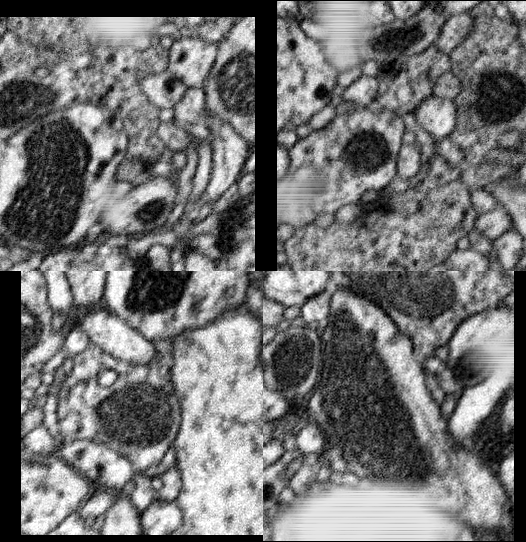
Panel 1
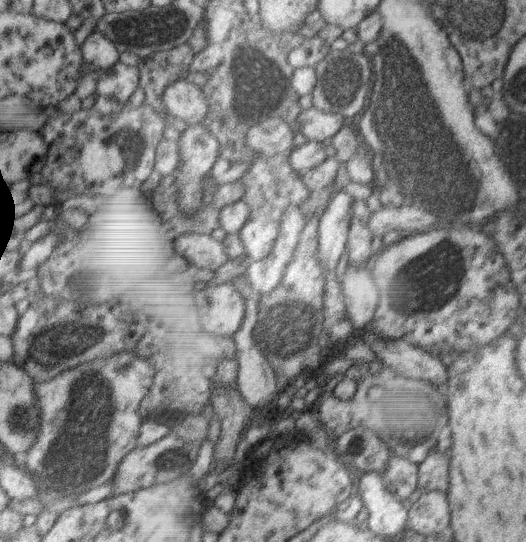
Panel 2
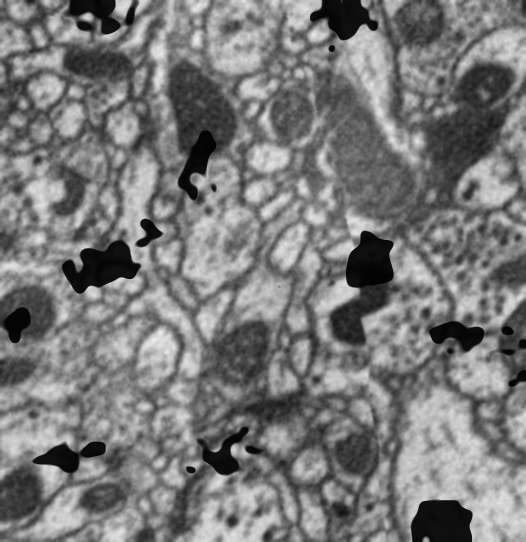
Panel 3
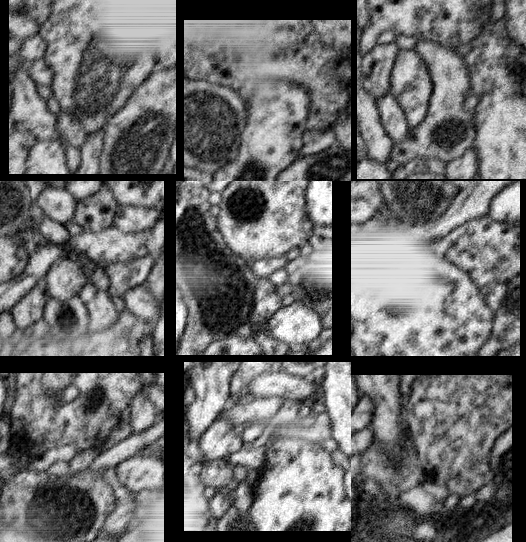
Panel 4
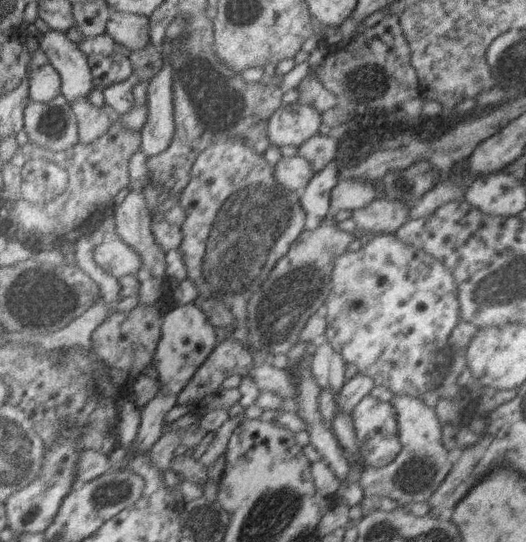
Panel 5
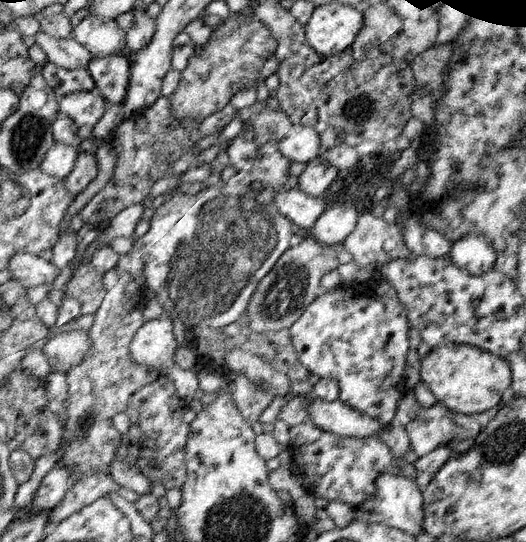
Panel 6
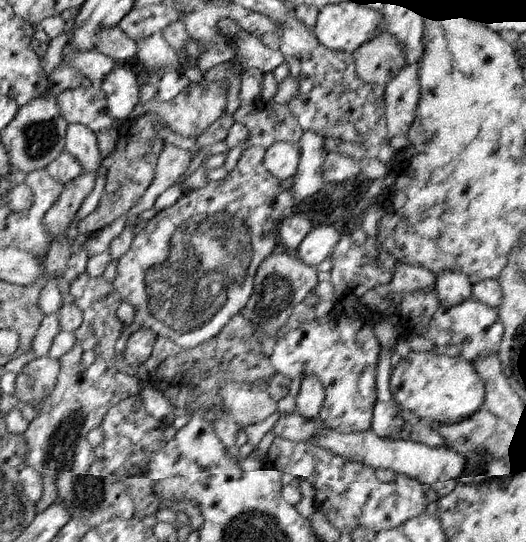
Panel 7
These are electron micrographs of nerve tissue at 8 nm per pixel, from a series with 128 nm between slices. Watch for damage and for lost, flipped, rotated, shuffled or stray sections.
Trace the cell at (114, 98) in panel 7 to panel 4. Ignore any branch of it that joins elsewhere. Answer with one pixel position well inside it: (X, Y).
(129, 219)

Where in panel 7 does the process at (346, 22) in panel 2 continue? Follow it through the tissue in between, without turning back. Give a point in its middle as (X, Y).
(344, 26)

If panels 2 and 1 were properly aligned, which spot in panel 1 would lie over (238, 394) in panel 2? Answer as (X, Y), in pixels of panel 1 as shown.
(204, 149)

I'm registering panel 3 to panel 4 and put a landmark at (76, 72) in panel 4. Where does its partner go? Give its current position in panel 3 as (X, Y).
(197, 258)

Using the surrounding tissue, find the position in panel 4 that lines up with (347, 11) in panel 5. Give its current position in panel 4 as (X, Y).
(357, 406)

